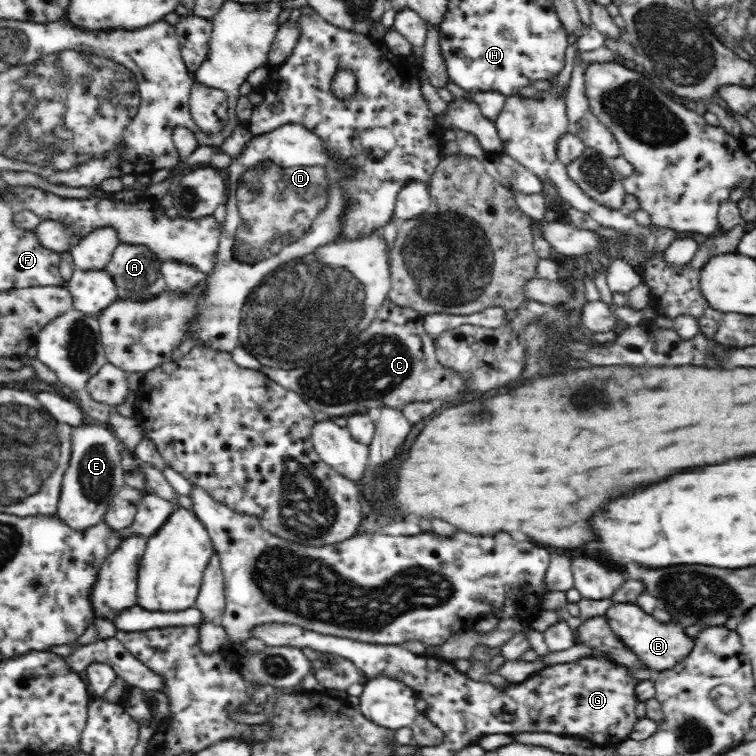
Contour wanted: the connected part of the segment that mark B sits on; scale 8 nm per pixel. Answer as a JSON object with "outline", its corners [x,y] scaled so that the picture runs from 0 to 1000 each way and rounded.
{"outline":[[[812,796],[802,810],[806,831],[833,862],[864,889],[881,886],[897,873],[903,872],[917,854],[917,848],[906,837],[905,828],[898,823],[870,823],[865,813],[847,807],[841,799],[820,799]]]}

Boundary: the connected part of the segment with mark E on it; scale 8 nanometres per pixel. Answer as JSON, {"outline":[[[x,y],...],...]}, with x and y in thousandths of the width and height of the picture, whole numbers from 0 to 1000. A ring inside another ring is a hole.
{"outline":[[[120,557],[95,565],[91,615],[82,631],[74,680],[95,700],[110,702],[139,685],[148,659],[165,642],[163,594],[159,582],[139,561]]]}

